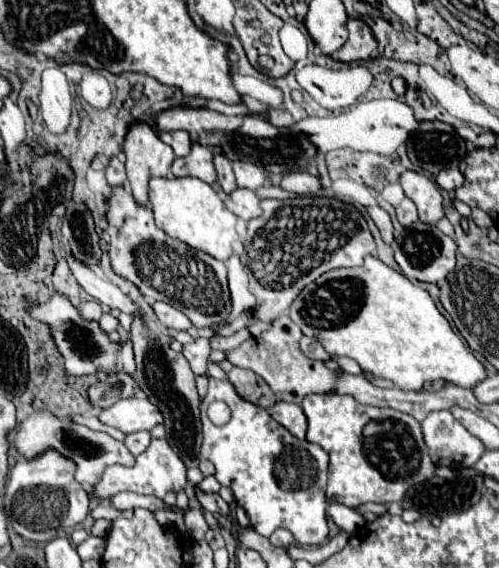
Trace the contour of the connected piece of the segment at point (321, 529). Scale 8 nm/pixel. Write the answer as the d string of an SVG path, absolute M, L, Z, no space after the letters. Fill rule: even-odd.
M209 380L209 392L201 402L201 420L203 420L203 446L201 456L215 464L215 478L233 490L233 496L237 504L247 512L251 526L261 536L269 538L277 528L285 528L295 536L295 542L299 546L319 546L327 534L327 464L329 456L327 452L309 440L295 438L285 426L275 422L265 408L259 408L251 404L249 400L241 398L235 390L235 386L229 380ZM213 400L223 400L231 408L231 420L225 426L215 426L207 418L207 406Z

